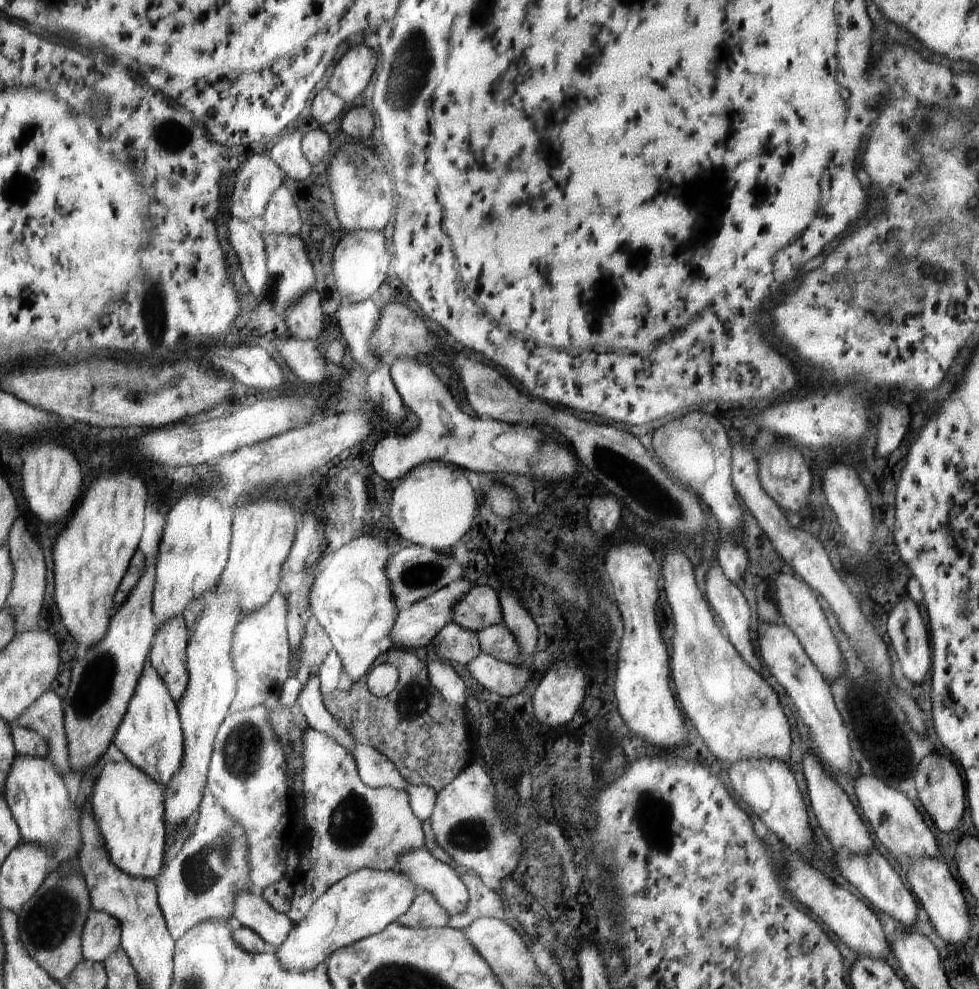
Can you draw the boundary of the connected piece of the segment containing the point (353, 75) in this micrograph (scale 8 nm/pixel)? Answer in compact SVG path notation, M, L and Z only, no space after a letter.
M360 44L352 50L348 50L342 60L336 64L328 88L338 94L346 104L350 104L356 96L362 94L362 90L368 86L370 76L376 68L376 52L368 48L366 44Z

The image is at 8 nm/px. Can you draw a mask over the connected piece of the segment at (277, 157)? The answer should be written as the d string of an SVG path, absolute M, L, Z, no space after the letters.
M296 130L292 134L286 134L276 146L270 149L270 156L274 162L284 169L290 178L304 180L310 174L310 163L301 149L303 135Z

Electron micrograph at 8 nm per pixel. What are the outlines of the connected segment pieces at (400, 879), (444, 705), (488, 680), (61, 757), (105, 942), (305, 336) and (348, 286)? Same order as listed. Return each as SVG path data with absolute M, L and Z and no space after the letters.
M363 868L350 873L314 901L304 920L290 931L276 954L280 962L294 970L312 970L335 950L382 932L410 908L418 892L414 879L399 869Z
M393 646L387 653L379 654L375 664L393 664L399 672L398 686L386 698L376 698L367 685L368 676L359 678L355 683L342 686L331 693L324 693L326 710L353 736L356 743L371 746L379 750L410 785L428 785L437 792L444 790L464 769L472 766L476 752L476 742L472 742L472 717L458 708L452 708L440 691L428 680L426 668L416 658L416 654L406 649Z
M480 653L466 666L470 674L484 688L488 688L496 694L502 694L502 696L520 694L531 681L531 674L528 673L528 669L520 665L496 660L486 653Z
M54 690L39 698L16 722L16 725L36 729L47 738L51 754L62 774L73 771L67 733L67 713L64 699Z
M94 908L83 934L85 956L96 962L105 960L123 946L123 923L109 912Z
M316 289L309 290L305 295L302 295L297 303L287 310L285 316L287 328L290 336L302 340L315 341L322 330L324 330L324 314L322 314L322 304L320 304L320 295Z
M364 228L348 232L334 249L332 266L337 290L343 300L360 302L360 300L370 299L384 282L388 272L388 250L386 250L384 234L374 230L364 230Z

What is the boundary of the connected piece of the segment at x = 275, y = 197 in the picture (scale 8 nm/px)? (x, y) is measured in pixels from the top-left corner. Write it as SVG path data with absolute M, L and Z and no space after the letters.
M280 186L270 197L262 216L267 233L297 235L301 221L297 204L288 188Z

